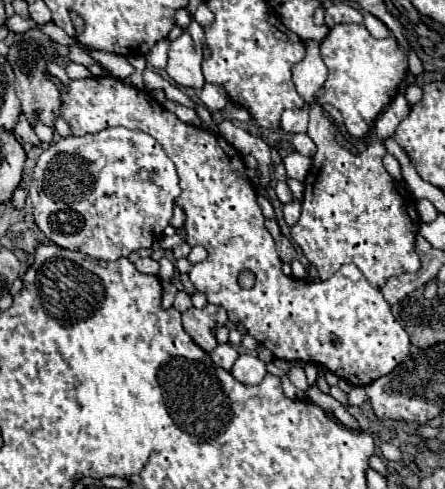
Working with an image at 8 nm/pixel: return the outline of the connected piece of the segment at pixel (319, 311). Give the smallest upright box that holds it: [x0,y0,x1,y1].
[49,74,409,386]

